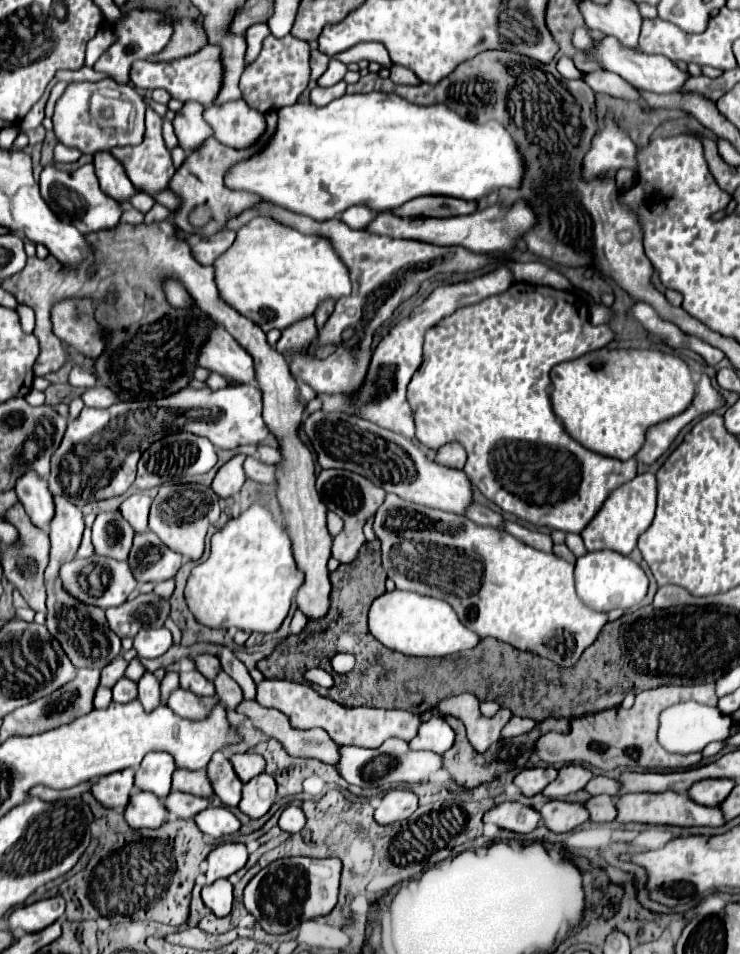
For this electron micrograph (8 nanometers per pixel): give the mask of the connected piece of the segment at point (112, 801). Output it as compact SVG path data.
M126 768L120 772L106 774L98 778L98 782L92 786L92 796L104 806L112 810L126 808L130 800L130 792L134 786L134 770Z

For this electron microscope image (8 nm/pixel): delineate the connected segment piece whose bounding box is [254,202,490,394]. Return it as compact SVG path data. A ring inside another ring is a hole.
M258 202L254 204L254 210L258 210L260 216L264 218L276 220L278 224L298 228L298 232L302 234L316 234L330 240L334 252L338 254L338 258L346 264L350 272L350 280L352 280L350 296L342 296L336 300L334 312L330 314L326 324L318 328L318 338L312 344L314 348L334 344L336 352L326 360L318 360L310 352L288 356L290 374L296 380L302 380L304 384L314 388L316 392L352 394L356 388L360 388L366 376L370 356L372 356L372 350L370 350L372 334L384 320L392 316L392 312L396 310L400 302L408 300L420 288L420 284L426 278L438 272L472 272L490 262L486 256L474 254L462 246L444 248L444 246L434 246L420 240L396 240L390 236L378 236L368 230L350 230L338 218L318 222L270 202L266 204Z

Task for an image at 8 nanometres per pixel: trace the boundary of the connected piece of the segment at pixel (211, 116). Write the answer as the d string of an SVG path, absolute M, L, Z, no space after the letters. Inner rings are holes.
M244 100L208 106L204 118L214 130L214 138L232 148L248 148L266 130L264 116Z

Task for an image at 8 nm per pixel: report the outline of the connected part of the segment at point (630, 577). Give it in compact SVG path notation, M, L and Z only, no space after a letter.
M598 550L598 552L588 552L586 556L580 556L576 560L576 570L574 570L574 584L576 584L576 594L580 600L598 612L610 612L614 608L628 610L636 604L640 604L646 596L648 590L648 576L646 572L628 556L614 552L614 550Z

